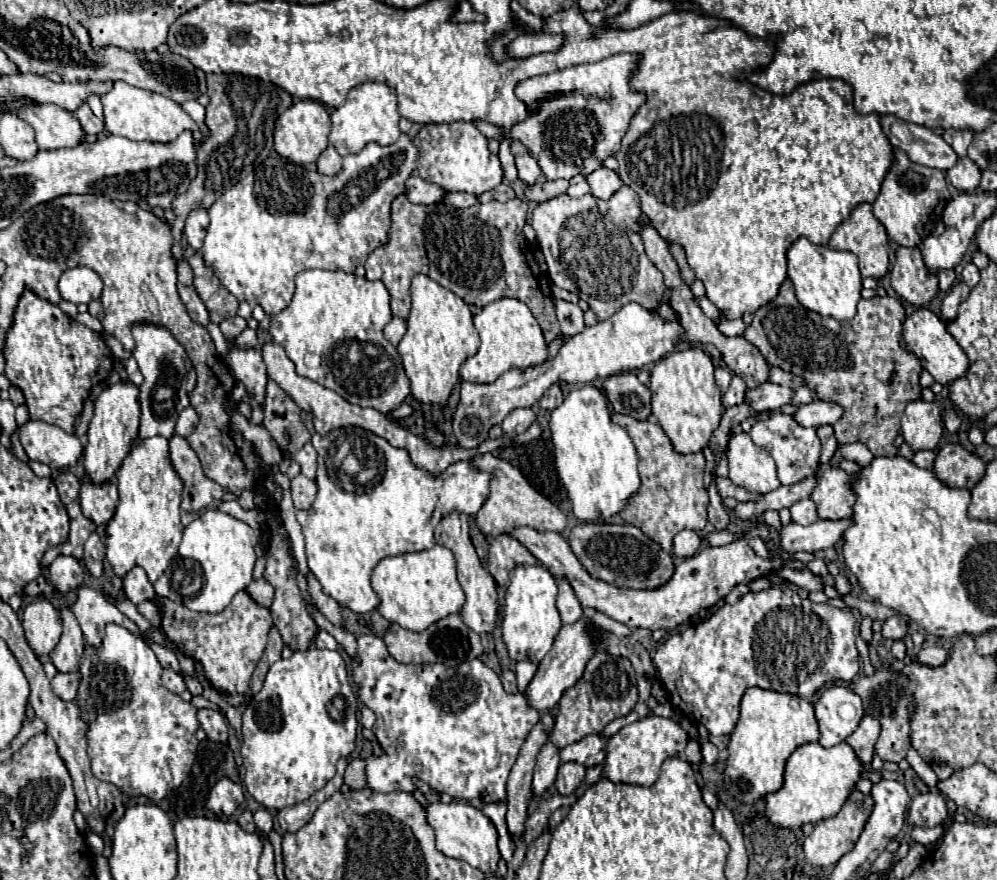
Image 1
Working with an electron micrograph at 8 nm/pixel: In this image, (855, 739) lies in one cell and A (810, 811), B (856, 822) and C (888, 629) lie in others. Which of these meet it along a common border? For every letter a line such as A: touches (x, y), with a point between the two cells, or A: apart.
A: touches (855, 752)
B: apart
C: apart

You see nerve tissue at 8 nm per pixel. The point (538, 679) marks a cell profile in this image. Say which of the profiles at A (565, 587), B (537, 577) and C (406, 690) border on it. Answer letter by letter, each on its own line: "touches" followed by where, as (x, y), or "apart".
A: touches (572, 623)
B: touches (552, 644)
C: touches (530, 705)

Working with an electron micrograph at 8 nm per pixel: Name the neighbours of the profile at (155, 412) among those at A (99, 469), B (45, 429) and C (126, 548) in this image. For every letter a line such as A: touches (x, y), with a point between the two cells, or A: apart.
A: touches (140, 412)
B: apart
C: touches (154, 436)

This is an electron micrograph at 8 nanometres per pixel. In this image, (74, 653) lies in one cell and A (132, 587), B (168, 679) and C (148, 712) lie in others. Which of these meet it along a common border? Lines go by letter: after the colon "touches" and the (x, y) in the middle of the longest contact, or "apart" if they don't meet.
A: apart
B: apart
C: touches (81, 658)

